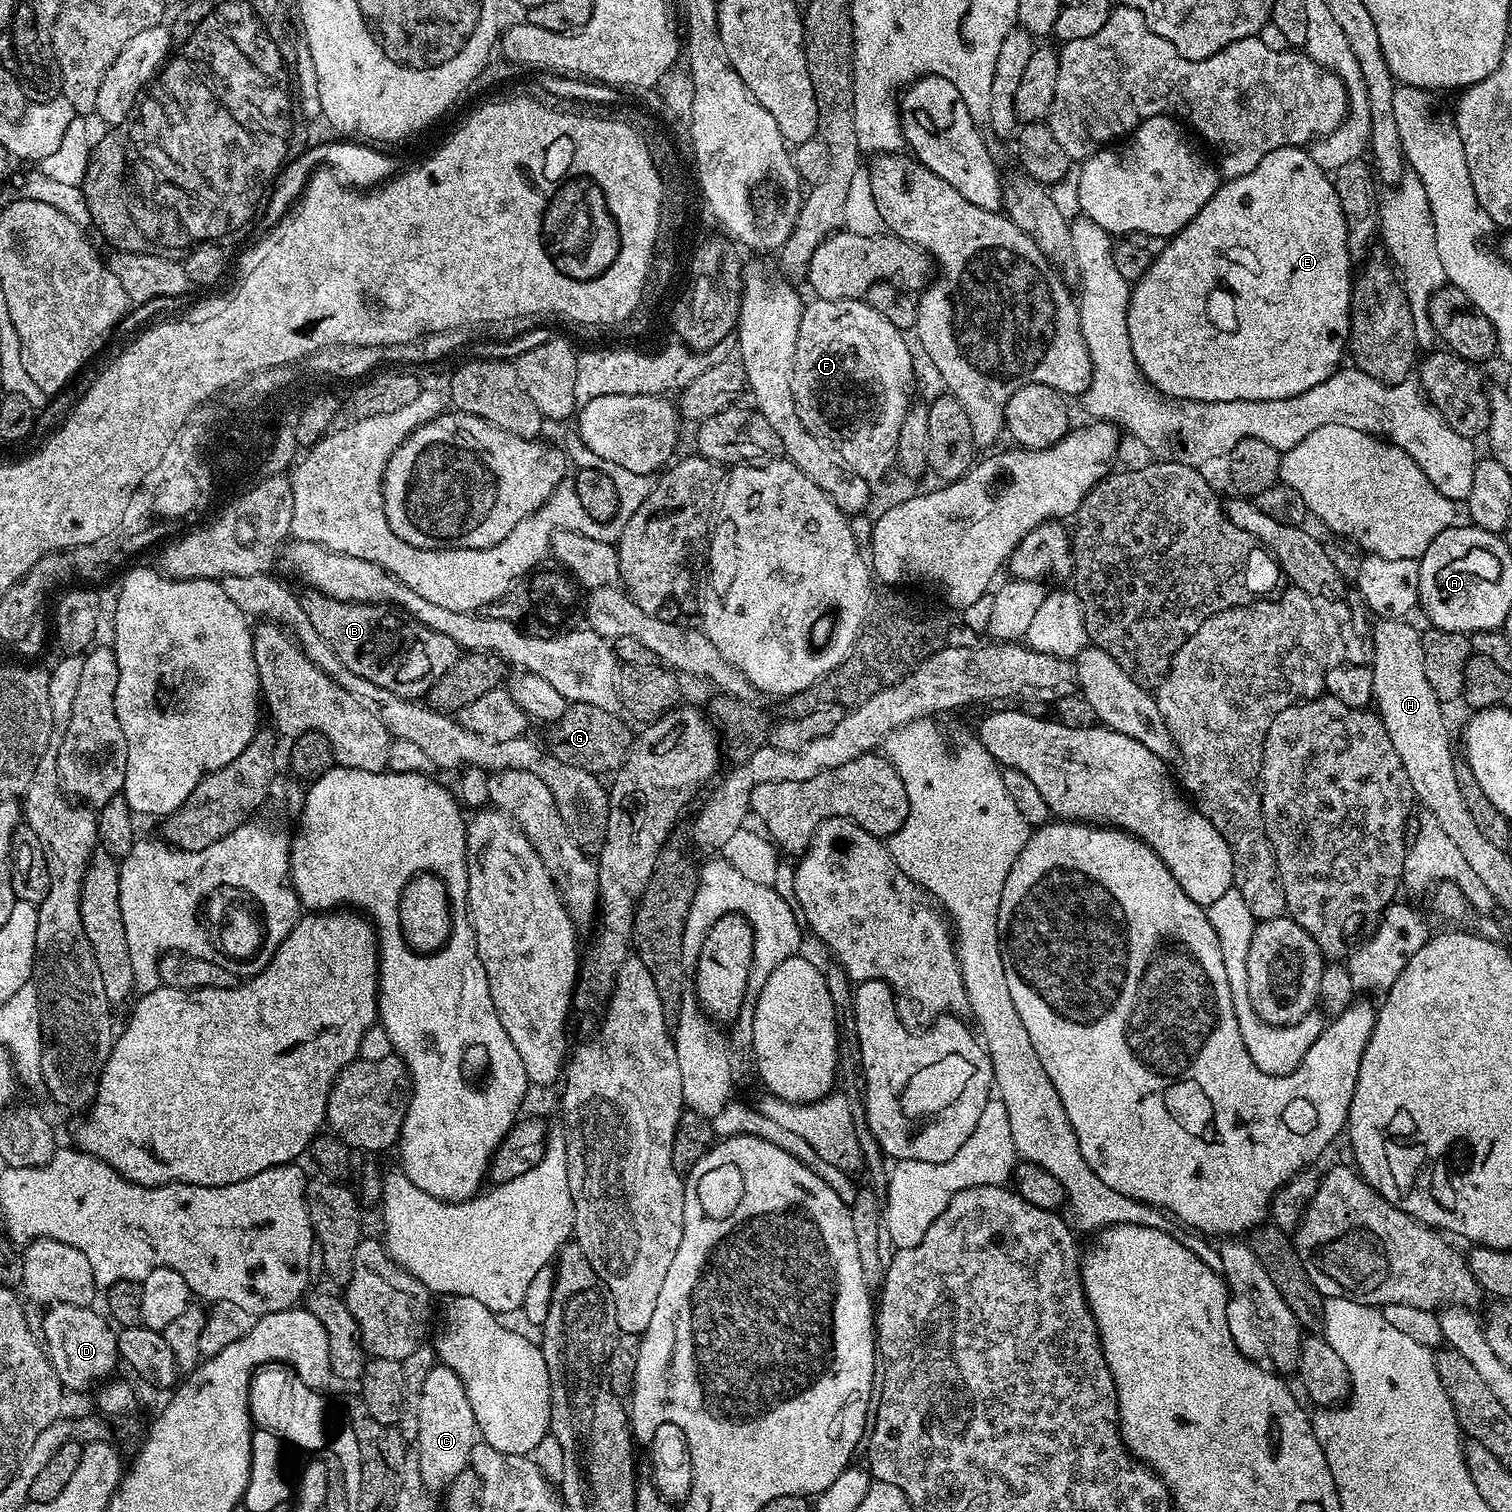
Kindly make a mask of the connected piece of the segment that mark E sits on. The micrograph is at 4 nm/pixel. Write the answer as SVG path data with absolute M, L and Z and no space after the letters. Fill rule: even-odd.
M1303 147L1279 148L1278 150L1270 150L1270 154L1266 154L1266 158L1262 158L1262 162L1258 162L1258 166L1254 166L1254 170L1250 170L1250 174L1242 174L1233 180L1225 179L1220 187L1216 189L1216 193L1210 198L1210 202L1206 202L1206 206L1202 206L1202 210L1198 210L1198 214L1188 223L1181 232L1176 233L1161 247L1157 252L1154 262L1150 266L1150 270L1146 270L1146 274L1141 280L1135 281L1134 287L1131 289L1128 297L1128 317L1126 318L1126 326L1130 334L1130 350L1134 350L1134 358L1140 367L1140 373L1143 374L1145 381L1157 392L1165 397L1171 398L1176 402L1195 402L1198 404L1209 404L1210 402L1234 402L1235 400L1277 400L1278 398L1290 398L1302 394L1306 390L1310 390L1310 386L1318 386L1318 382L1324 382L1326 378L1330 378L1341 367L1343 358L1346 356L1348 347L1348 333L1352 330L1352 285L1354 283L1354 261L1348 255L1348 231L1346 230L1346 218L1342 214L1342 202L1338 202L1338 194L1336 193L1335 183L1330 179L1329 173L1325 172L1314 162L1311 151L1305 150Z

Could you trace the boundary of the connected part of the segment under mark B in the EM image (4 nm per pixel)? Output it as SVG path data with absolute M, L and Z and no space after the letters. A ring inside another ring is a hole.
M310 587L303 591L299 593L300 605L306 610L306 618L310 618L310 626L330 642L330 650L338 654L342 666L394 694L427 697L428 691L461 658L462 650L454 638L430 630L430 626L424 626L394 604L355 604L335 600Z

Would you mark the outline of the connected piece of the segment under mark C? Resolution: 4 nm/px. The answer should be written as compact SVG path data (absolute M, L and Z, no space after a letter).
M437 1363L436 1368L430 1370L422 1386L422 1398L414 1407L420 1412L421 1431L417 1444L423 1445L424 1449L424 1479L432 1487L441 1485L447 1489L451 1480L469 1467L472 1447L478 1442L474 1410L470 1410L470 1398L466 1398L462 1378L454 1370Z

